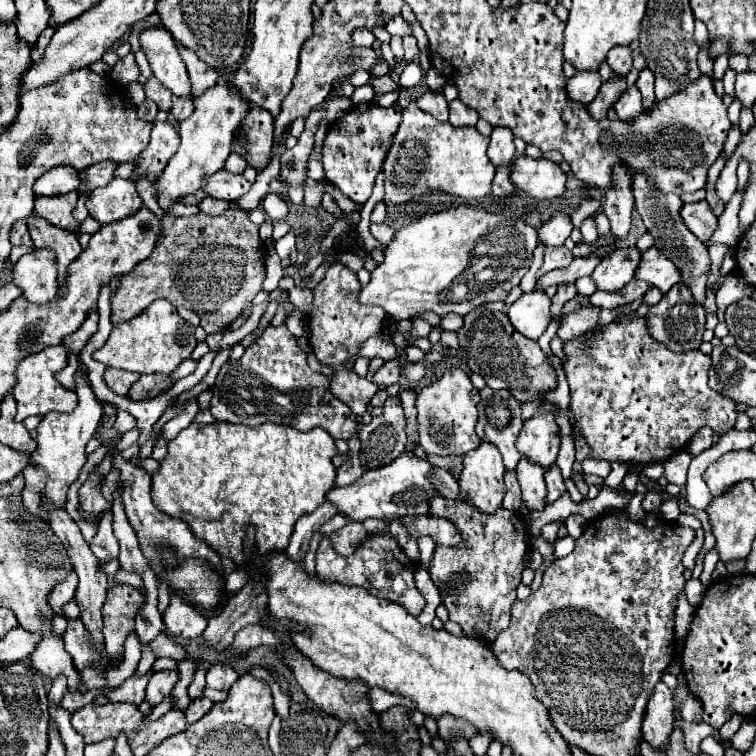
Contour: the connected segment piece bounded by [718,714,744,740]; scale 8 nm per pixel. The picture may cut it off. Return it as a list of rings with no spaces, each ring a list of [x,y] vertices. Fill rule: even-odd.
[[[734,714],[718,732],[720,732],[720,736],[724,738],[724,740],[730,740],[736,732],[738,732],[738,728],[740,728],[740,724],[744,722],[744,718],[742,716],[738,716],[738,714]]]

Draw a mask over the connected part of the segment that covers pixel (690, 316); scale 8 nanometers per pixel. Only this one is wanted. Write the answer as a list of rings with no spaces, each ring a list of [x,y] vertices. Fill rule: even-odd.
[[[676,284],[670,288],[668,294],[662,296],[662,300],[652,306],[646,314],[646,326],[648,326],[648,334],[668,346],[668,350],[674,350],[674,352],[688,352],[688,350],[698,350],[700,344],[702,344],[702,332],[704,332],[704,324],[706,324],[706,318],[704,318],[704,308],[694,300],[692,292],[682,286],[682,284]]]

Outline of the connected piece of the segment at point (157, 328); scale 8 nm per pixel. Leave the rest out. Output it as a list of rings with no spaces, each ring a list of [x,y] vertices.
[[[156,300],[144,310],[144,314],[128,322],[116,324],[106,344],[100,350],[96,350],[92,358],[102,362],[104,366],[122,368],[138,374],[154,374],[154,372],[170,374],[178,368],[180,362],[190,358],[194,348],[196,348],[194,328],[188,326],[178,316],[178,310],[168,300]]]

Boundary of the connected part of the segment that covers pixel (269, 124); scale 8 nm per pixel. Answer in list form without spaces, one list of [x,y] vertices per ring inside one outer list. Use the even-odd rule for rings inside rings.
[[[250,104],[250,112],[246,116],[246,120],[242,122],[242,126],[238,128],[238,134],[244,134],[248,138],[246,142],[246,160],[252,168],[256,168],[258,172],[264,170],[268,166],[270,160],[270,150],[272,150],[272,134],[274,134],[274,118]]]

